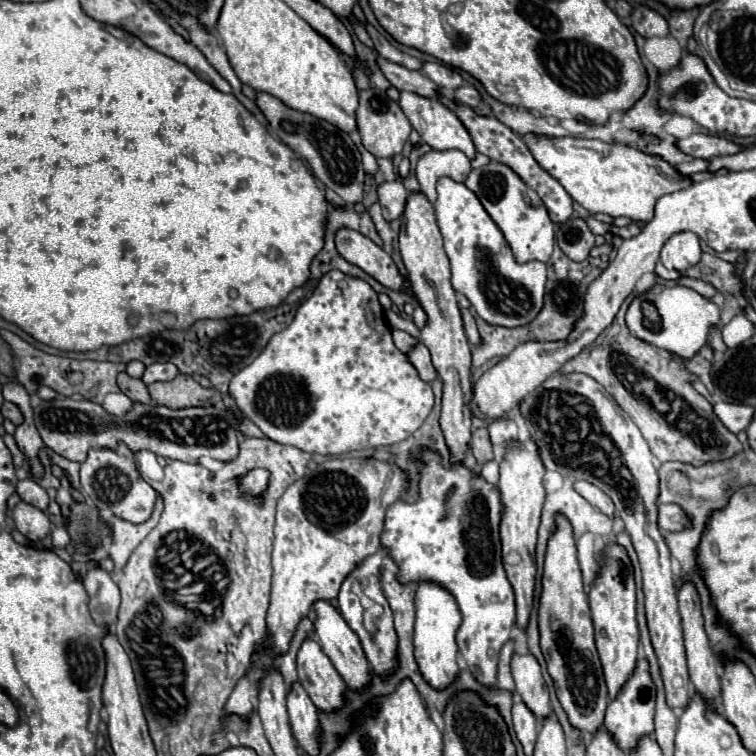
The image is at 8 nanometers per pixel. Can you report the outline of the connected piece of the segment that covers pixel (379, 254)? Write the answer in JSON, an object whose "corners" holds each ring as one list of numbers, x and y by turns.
{"corners":[[341,229,335,235,335,245,341,257,361,267,367,275,375,277,381,285,393,291,407,291,407,279,399,273,393,259,371,239,353,229]]}

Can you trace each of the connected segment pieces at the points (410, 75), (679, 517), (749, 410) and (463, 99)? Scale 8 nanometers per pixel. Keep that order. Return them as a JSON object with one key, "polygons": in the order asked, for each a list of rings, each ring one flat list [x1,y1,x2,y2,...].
{"polygons":[[[377,57,377,65,383,71,383,75,389,79,389,83,395,85,399,91,413,91,423,97,435,97,435,91,439,91,439,87,419,71,411,71,403,65,379,57]],[[659,503,659,531,679,531,687,525,687,515,679,505,663,505]],[[719,401,719,403,713,403,713,411,715,415,719,417,719,421,731,431,731,433,739,433,743,431,749,421,753,419,753,407,749,405,739,405,739,403,725,403,725,401]],[[461,85,459,89,455,89,453,97,455,97,459,103,469,105,469,107,481,105,481,95,479,95,479,91,477,91,475,87,469,87,469,85]]]}

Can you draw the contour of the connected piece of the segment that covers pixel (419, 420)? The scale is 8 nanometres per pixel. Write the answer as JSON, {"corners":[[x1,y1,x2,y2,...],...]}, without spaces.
{"corners":[[329,271,321,277,317,289,313,291,313,295,297,309,297,315,293,319,293,323,281,331,275,333,271,337,271,341,267,343,267,347,263,349,263,353,251,363,247,365,243,371,239,371,231,383,229,383,229,395,235,399,237,409,251,419,263,433,265,437,269,437,275,443,283,443,283,445,293,445,301,451,307,453,321,453,321,455,345,455,351,451,361,451,361,449,375,449,375,447,389,447,395,445,407,437,411,437,427,419,427,415,433,409,433,389,429,383,425,383,417,369,413,367,413,363,407,359,405,353,401,353,395,345,393,345,393,337,391,337,391,329,385,321,385,311,379,303,377,293,373,291,373,287,363,281,363,279,355,279,351,275,343,275,341,271]]}

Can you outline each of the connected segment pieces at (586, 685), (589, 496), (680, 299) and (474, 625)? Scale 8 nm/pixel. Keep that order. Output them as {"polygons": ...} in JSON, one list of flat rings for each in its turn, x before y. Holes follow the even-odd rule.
{"polygons":[[[557,517,557,531,547,545,543,595,539,601,539,631,541,631,541,651,547,661,547,671,553,679,557,699,565,709,569,723,575,723,579,731,587,731,595,735,595,731,603,727,603,715,607,711,609,697,593,641,593,623,591,623,587,593,583,591,575,539,571,525,565,517]],[[577,481,577,483,575,483,575,489,577,489,579,495,583,495,591,505,599,507,599,509,601,509,605,515,609,515,611,519,617,517,617,515,615,515,615,505,611,503,611,497,605,495,599,487,595,487,595,485,587,483,587,481]],[[655,285,655,287,641,295,641,297,635,297,635,301,629,305,627,325,629,325,633,335,645,339,653,347,689,359,709,341,709,327,719,323,719,307,713,301,709,301,709,303,705,303,705,301,709,301,709,299,699,295,699,293,695,293,693,289,687,289,687,287,670,288],[646,300,653,303,655,309,657,309,659,329,649,329,643,323,645,315,643,315,641,303]],[[425,453,423,455,425,459,425,467,423,467,423,477,421,477,421,483,419,483,419,501,415,501,413,505,409,503,393,503,389,509,387,509,387,517,385,517,385,529,383,529,383,535,381,535,381,543,385,547,391,549,391,559,397,563,399,567,399,581,401,583,407,583,407,581,435,581,439,585,443,585,445,589,449,589,461,609,461,615,463,615,463,623,457,631,457,645,459,645,459,653,463,655,463,661,467,663,467,669,471,671,471,675,485,687,495,687,495,681,497,681,497,659,499,659,499,649,503,647,503,643,507,643,509,639,509,631,515,623,515,597,513,597,513,589,511,589,511,583,507,581,505,577,505,571,503,571,503,563,501,563,501,541,499,541,499,519,501,519,501,499,499,499,499,493,497,491,491,491,491,485,473,475,465,465,447,465,443,467,437,459,435,453]]]}

